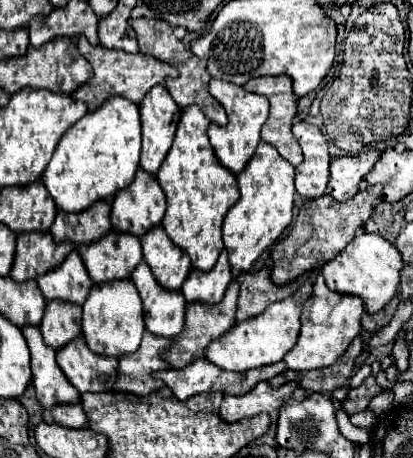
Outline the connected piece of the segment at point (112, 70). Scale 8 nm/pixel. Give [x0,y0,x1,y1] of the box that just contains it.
[72,46,178,112]

